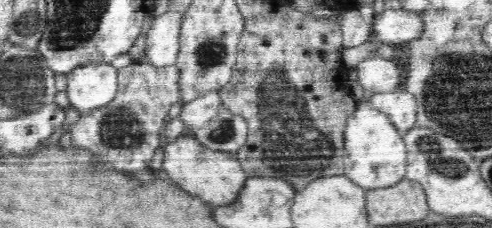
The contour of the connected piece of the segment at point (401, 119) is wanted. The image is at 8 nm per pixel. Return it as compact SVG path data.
M405 89L374 93L368 96L370 103L389 116L389 121L403 134L416 125L417 103L412 93Z

